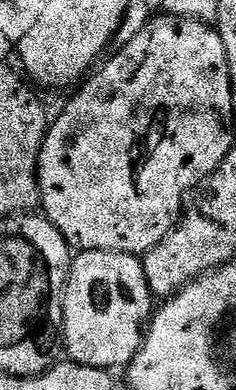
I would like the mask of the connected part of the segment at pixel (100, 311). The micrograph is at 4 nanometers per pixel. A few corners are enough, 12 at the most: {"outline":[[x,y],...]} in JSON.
{"outline":[[73,257],[62,346],[127,367],[154,313],[143,261]]}

